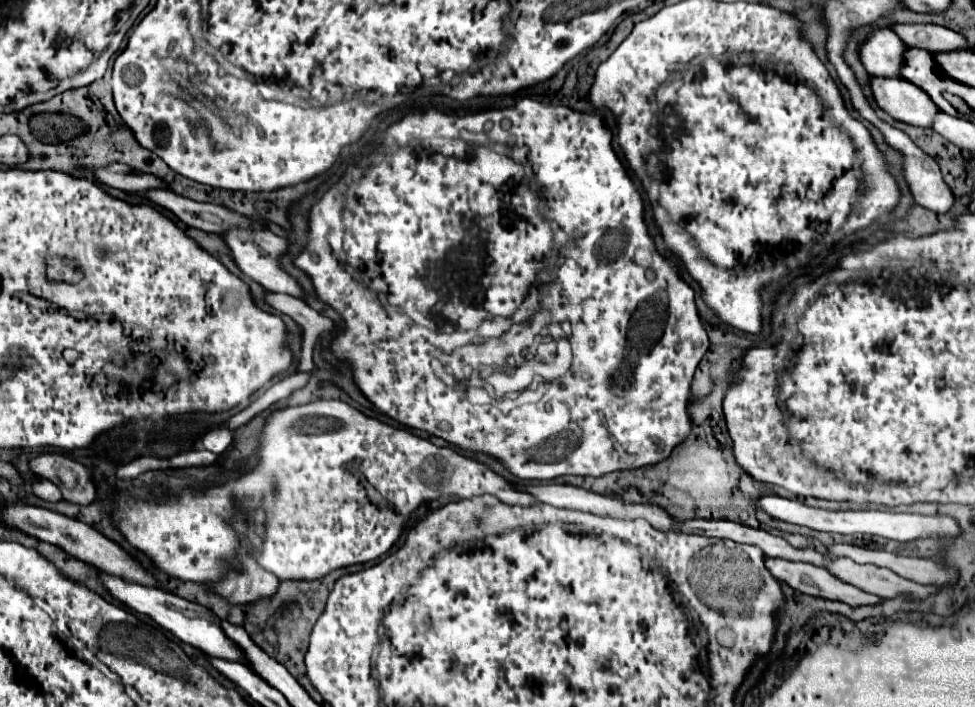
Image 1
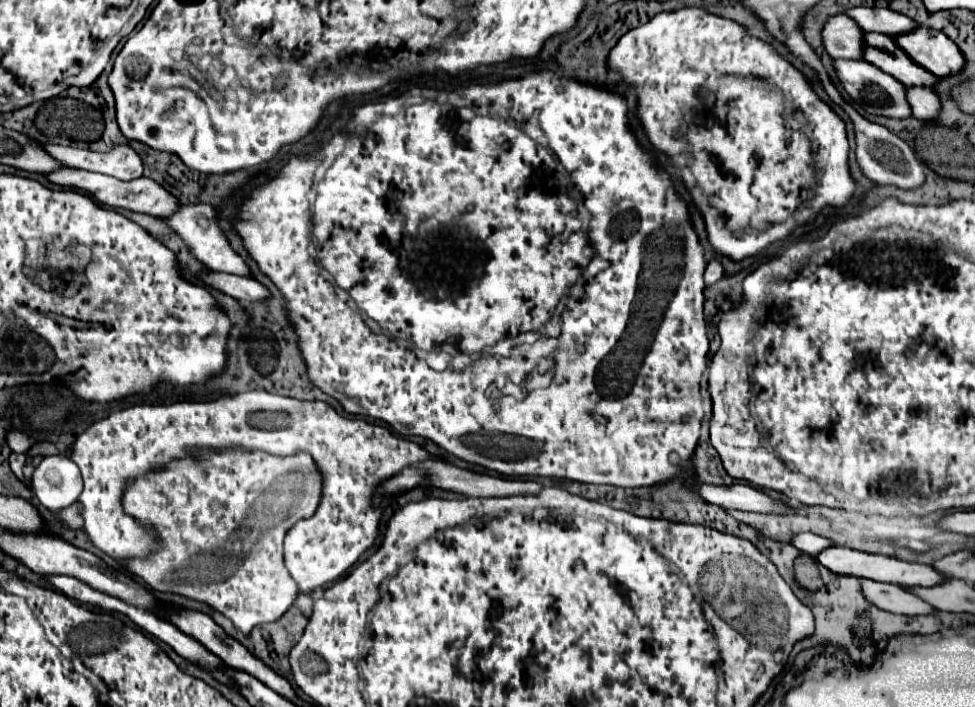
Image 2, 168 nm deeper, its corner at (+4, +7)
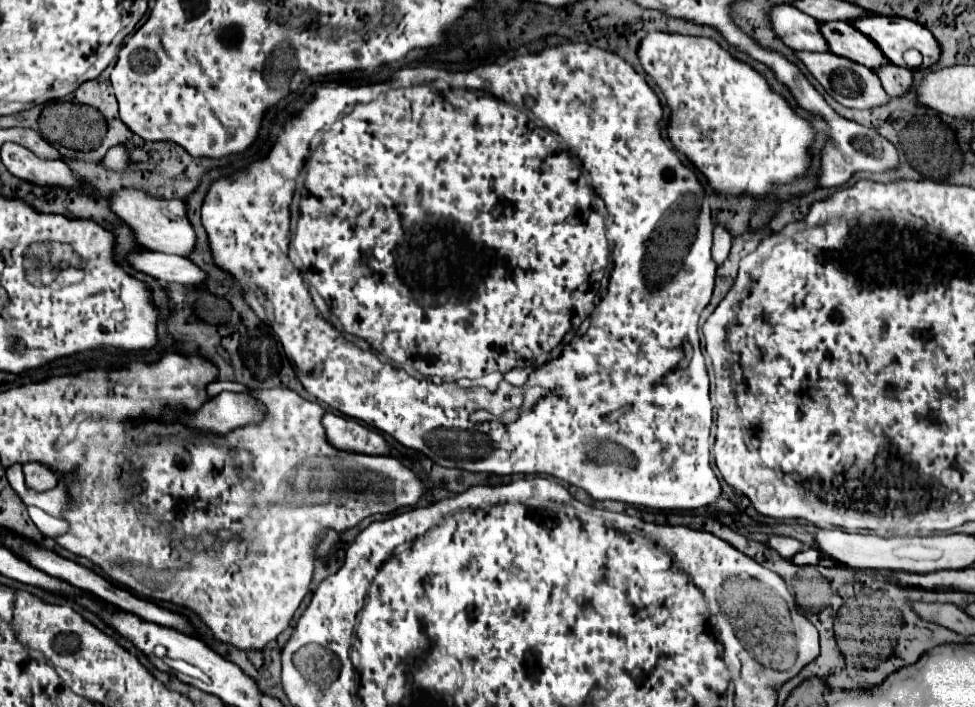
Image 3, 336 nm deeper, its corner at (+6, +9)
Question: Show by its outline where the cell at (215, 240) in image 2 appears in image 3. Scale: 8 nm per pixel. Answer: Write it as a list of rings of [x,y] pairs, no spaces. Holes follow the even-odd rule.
[[[122,188],[120,192],[114,192],[108,196],[108,208],[130,228],[130,232],[134,234],[134,240],[142,248],[164,252],[164,254],[190,256],[196,242],[196,234],[188,222],[182,200],[160,200],[136,188]]]

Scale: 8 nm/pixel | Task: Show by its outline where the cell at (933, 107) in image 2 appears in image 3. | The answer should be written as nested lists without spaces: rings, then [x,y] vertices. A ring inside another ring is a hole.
[[[888,62],[882,68],[876,68],[874,74],[880,78],[886,94],[892,98],[904,96],[910,90],[910,84],[912,84],[912,70],[910,68],[902,68],[902,66]]]

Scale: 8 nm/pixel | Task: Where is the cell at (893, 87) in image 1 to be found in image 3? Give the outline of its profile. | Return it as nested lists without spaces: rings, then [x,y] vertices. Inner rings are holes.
[[[796,52],[796,58],[806,66],[806,70],[822,84],[822,88],[842,106],[848,108],[874,108],[888,102],[888,94],[884,92],[880,80],[872,70],[862,64],[856,64],[848,58],[836,56],[832,52]]]

